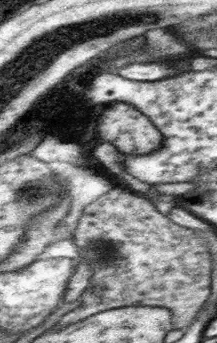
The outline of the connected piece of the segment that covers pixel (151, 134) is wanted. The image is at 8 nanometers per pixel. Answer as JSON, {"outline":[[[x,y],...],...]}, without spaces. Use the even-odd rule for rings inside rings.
{"outline":[[[111,103],[98,118],[96,136],[109,141],[126,154],[148,154],[162,146],[163,137],[156,126],[136,107]]]}

